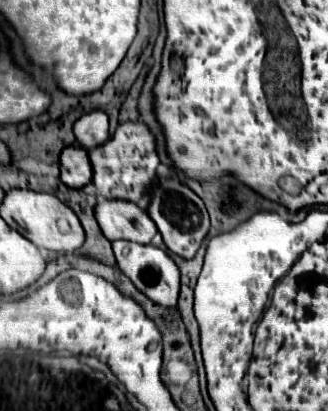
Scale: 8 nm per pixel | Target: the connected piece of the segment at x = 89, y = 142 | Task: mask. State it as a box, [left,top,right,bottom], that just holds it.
[75,110,109,150]

